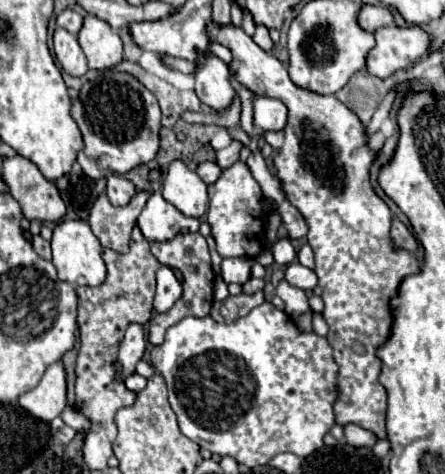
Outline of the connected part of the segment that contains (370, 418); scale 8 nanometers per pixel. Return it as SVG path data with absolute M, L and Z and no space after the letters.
M214 23L208 25L208 37L210 41L218 41L232 51L232 73L234 77L252 89L256 95L274 97L280 99L288 107L288 125L284 127L286 141L282 149L274 157L274 169L276 177L280 179L282 191L286 199L302 213L302 217L308 223L308 243L314 249L316 255L316 275L318 285L322 287L322 299L324 299L324 319L330 327L326 339L334 349L334 361L338 363L338 399L334 403L335 422L338 425L344 423L356 423L372 433L376 433L378 439L386 439L384 419L386 419L386 389L380 385L378 375L382 361L376 357L378 345L382 345L388 339L390 333L390 311L388 311L388 299L396 293L398 283L402 277L416 273L420 269L418 259L410 251L394 251L392 241L388 237L390 233L390 221L392 213L388 205L372 191L368 169L374 159L374 155L368 151L366 143L368 137L364 133L364 125L360 119L334 95L320 95L312 93L310 89L300 89L288 75L288 69L268 51L258 47L252 37L248 37L240 27L224 27L218 29Z

